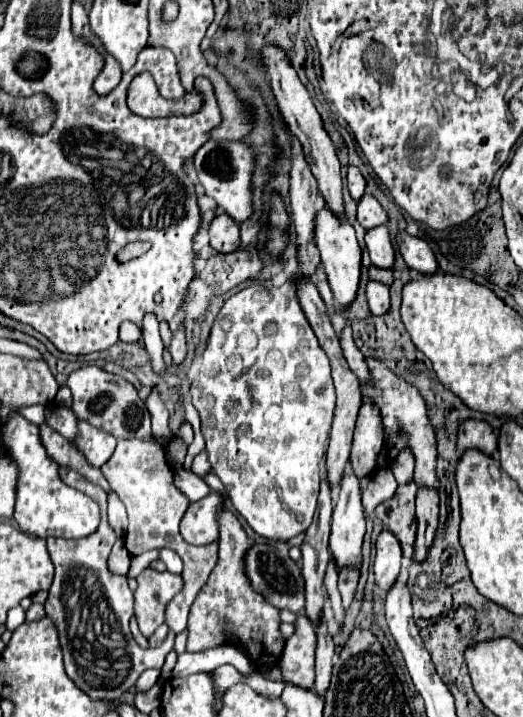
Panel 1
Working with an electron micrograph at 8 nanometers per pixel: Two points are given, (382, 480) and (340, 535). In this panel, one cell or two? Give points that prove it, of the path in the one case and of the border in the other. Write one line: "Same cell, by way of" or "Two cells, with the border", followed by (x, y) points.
Two cells, with the border (360, 480), (364, 516), (366, 518)

